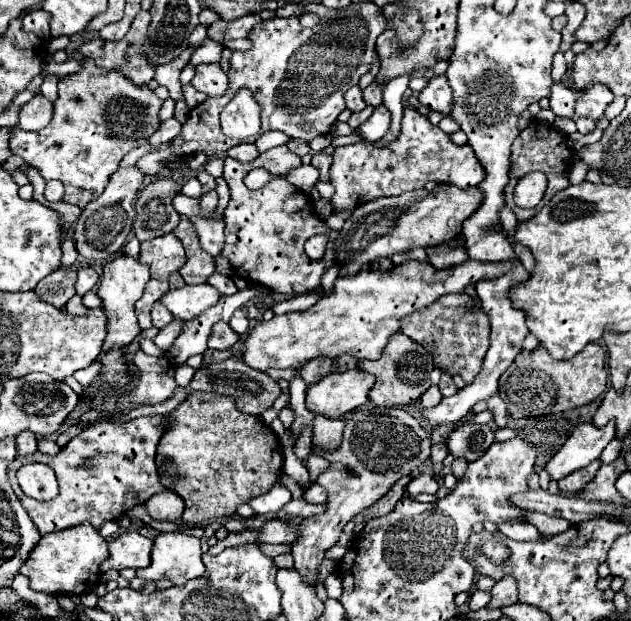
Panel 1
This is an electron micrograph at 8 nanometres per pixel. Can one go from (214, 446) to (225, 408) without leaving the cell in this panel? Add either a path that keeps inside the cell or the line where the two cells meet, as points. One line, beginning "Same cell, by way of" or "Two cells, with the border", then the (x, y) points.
Same cell, by way of (216, 438)

